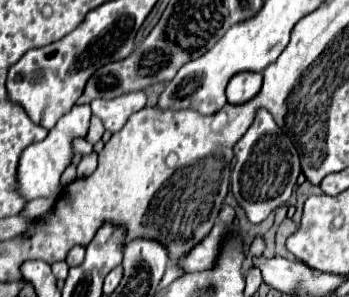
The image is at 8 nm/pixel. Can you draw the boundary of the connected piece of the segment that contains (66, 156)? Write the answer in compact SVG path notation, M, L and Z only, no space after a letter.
M78 104L68 112L68 116L64 116L64 120L57 122L56 126L50 130L48 138L24 148L24 152L20 154L20 162L18 162L16 184L18 184L18 194L26 202L36 200L36 198L56 198L62 192L60 174L72 162L72 146L70 146L72 136L86 136L90 116L92 116L90 104Z

